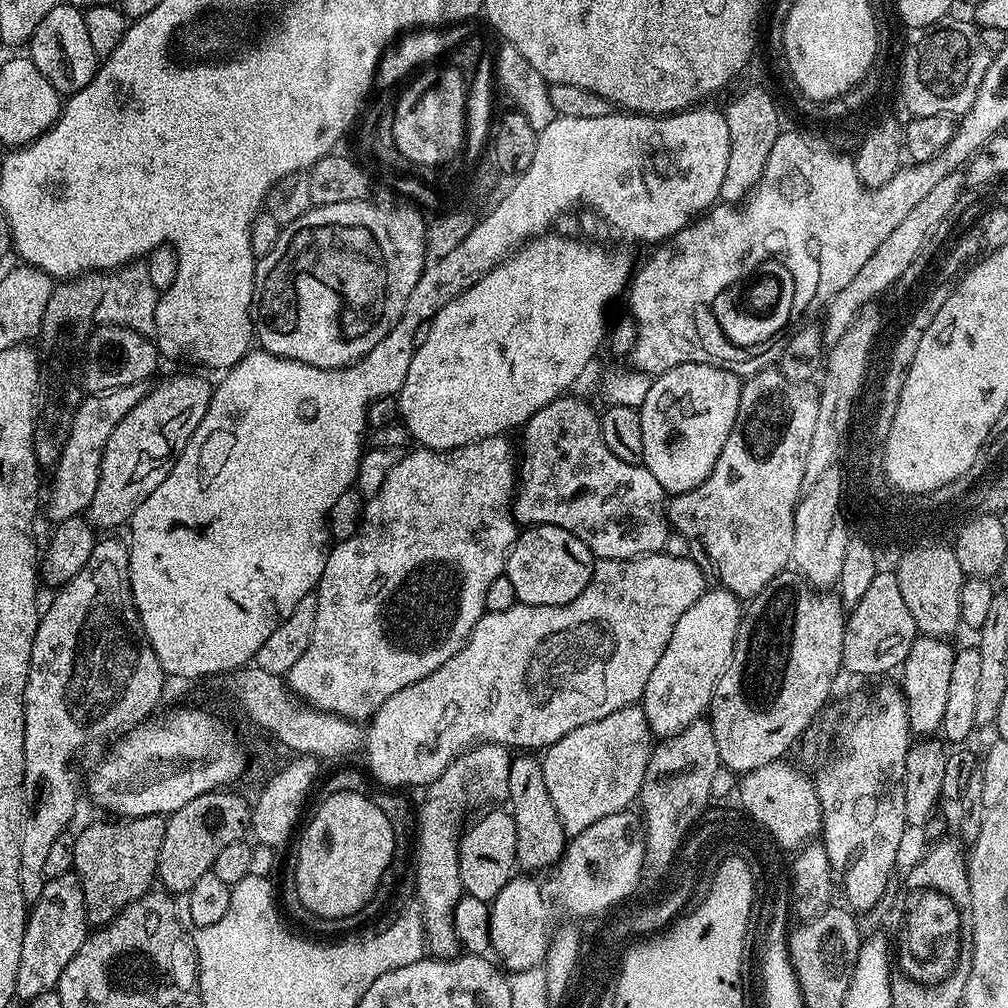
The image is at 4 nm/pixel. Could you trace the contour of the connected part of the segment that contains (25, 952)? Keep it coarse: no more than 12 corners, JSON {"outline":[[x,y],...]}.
{"outline":[[75,875],[45,879],[16,996],[53,991],[90,931]]}

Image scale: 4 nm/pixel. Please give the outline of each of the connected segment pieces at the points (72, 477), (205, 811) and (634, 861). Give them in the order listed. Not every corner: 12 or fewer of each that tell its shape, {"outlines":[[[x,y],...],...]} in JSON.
{"outlines":[[[144,384],[88,394],[72,413],[46,508],[52,522],[94,498],[114,426]],[[207,792],[167,817],[159,883],[186,894],[230,842],[253,805]],[[635,811],[567,841],[549,880],[517,874],[490,901],[491,951],[541,967],[556,904],[596,916],[646,868]]]}

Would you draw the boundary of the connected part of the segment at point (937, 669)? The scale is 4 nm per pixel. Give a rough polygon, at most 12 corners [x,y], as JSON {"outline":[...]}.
{"outline":[[920,634],[902,665],[913,737],[932,738],[946,714],[957,654]]}

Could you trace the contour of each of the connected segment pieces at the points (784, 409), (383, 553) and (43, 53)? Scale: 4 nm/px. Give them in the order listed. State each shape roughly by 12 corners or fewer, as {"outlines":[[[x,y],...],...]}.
{"outlines":[[[747,377],[668,523],[751,598],[789,567],[820,398]],[[507,435],[409,451],[286,683],[364,722],[454,658],[518,535]],[[57,2],[26,52],[61,94],[91,82],[84,12]]]}

